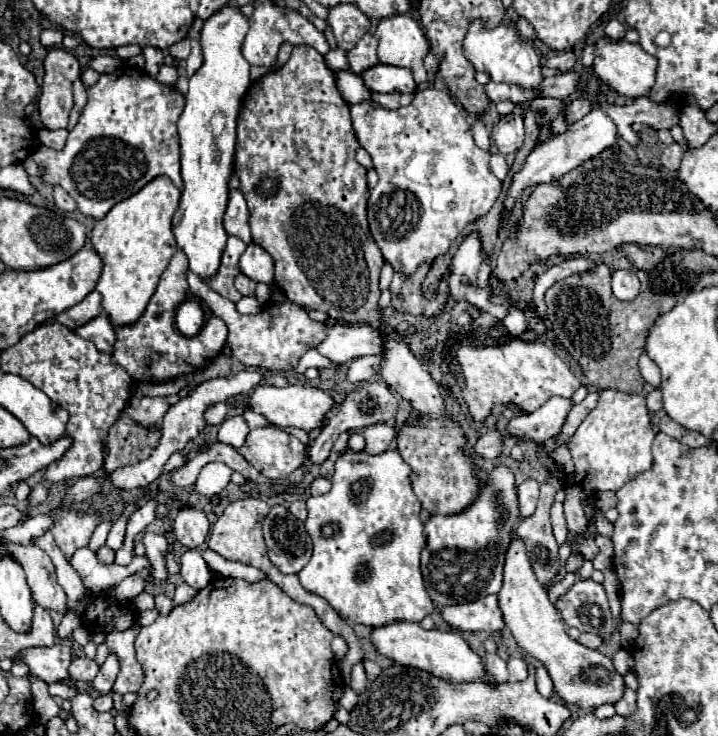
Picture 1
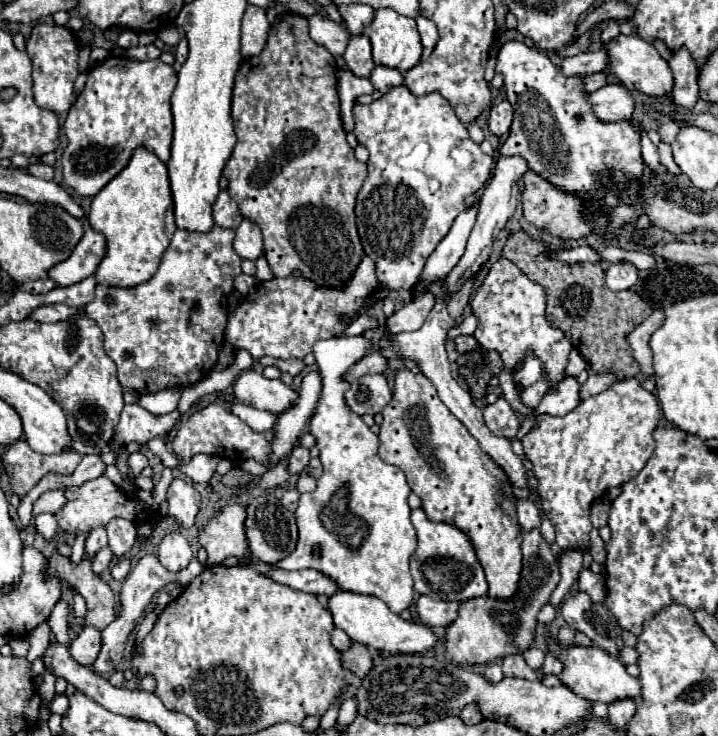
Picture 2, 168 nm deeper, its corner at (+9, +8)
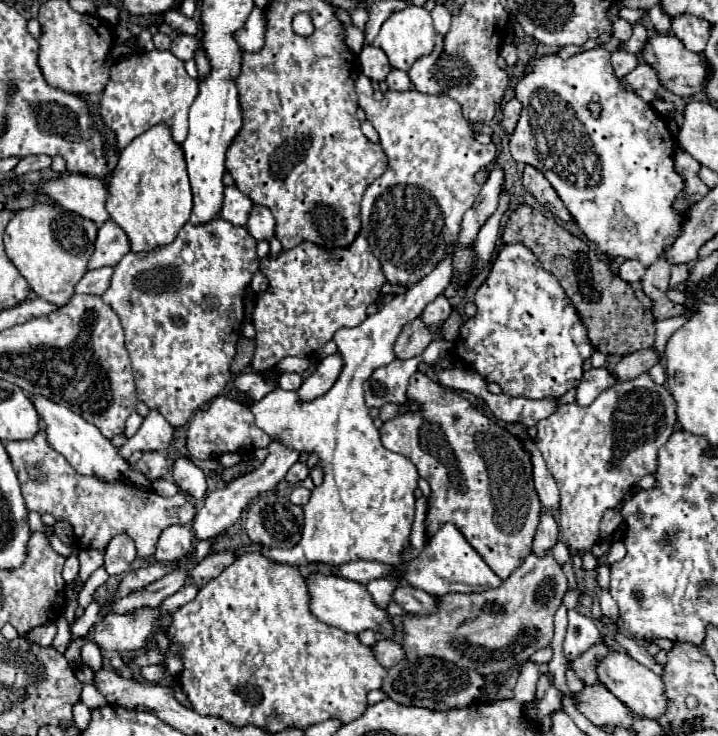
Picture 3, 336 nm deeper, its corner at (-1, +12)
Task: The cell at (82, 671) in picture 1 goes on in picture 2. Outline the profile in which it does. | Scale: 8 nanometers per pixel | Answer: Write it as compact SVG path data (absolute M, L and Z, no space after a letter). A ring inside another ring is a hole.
M85 626L69 646L71 656L83 666L91 666L97 660L99 650L101 650L101 632L93 626Z

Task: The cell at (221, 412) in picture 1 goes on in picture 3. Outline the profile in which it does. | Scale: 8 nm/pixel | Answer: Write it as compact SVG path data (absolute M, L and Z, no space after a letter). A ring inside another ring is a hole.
M133 412L129 418L127 418L127 426L125 426L125 436L131 438L143 424L143 416L139 416L137 412Z

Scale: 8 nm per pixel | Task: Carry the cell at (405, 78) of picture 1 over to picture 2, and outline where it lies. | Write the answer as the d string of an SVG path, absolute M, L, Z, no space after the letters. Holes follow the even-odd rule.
M375 66L373 74L369 76L369 80L373 82L375 90L379 90L381 94L389 92L395 86L403 84L403 74L395 68L385 68L385 66Z

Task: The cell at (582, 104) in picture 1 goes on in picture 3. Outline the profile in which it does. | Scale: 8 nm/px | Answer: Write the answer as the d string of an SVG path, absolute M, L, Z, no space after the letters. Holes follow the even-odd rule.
M615 52L611 56L611 66L615 70L615 76L623 78L625 74L629 74L637 66L637 56L635 54L627 54L627 52Z

